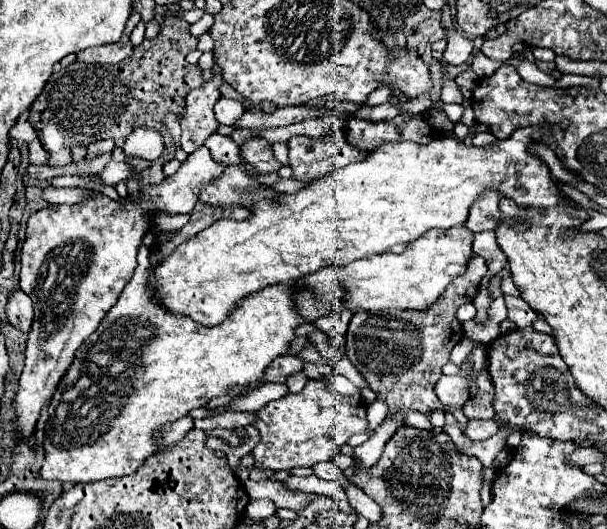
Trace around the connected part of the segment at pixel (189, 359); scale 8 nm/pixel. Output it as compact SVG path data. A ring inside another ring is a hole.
M141 245L139 249L139 255L137 255L137 269L135 269L135 275L133 279L127 283L127 287L123 289L119 301L111 307L111 311L103 317L101 325L97 327L97 331L79 347L77 355L75 355L75 361L71 365L71 369L67 371L67 375L61 379L49 407L47 407L47 423L45 423L45 441L43 441L43 447L45 447L45 463L39 471L39 475L43 479L55 479L55 481L61 481L61 483L71 483L71 485L77 485L77 483L91 483L91 481L101 481L101 479L117 479L117 477L125 477L125 475L131 475L139 469L139 465L143 465L143 461L153 455L155 451L155 429L161 425L161 423L169 423L169 421L177 421L181 417L185 417L191 409L195 407L203 407L209 399L213 397L219 397L219 395L225 395L227 389L231 385L249 385L249 383L255 383L257 379L263 377L263 371L265 367L277 357L277 355L285 355L287 349L289 349L289 343L293 341L295 337L295 327L303 323L303 319L299 317L297 309L295 309L295 299L293 299L293 289L291 285L285 285L285 283L279 283L279 285L271 285L271 287L265 287L263 291L259 293L253 293L251 297L245 297L239 305L235 305L235 309L229 313L229 317L221 323L221 325L215 325L215 327L203 327L187 317L177 317L177 315L171 315L167 309L159 307L155 303L155 297L151 297L151 287L147 287L149 279L147 279L147 257L149 257L149 249L145 245Z

